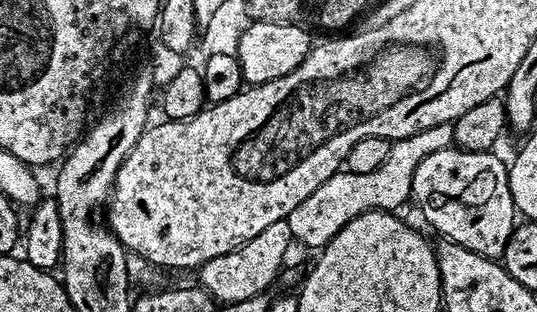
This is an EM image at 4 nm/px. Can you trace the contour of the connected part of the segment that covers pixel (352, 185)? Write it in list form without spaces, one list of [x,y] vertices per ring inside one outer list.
[[[439,124],[430,130],[407,136],[406,139],[391,143],[391,154],[378,170],[367,174],[354,174],[341,170],[331,175],[326,183],[318,186],[301,205],[296,206],[288,215],[290,232],[293,239],[315,250],[323,249],[355,217],[370,211],[395,211],[411,197],[414,170],[429,154],[453,145],[452,124]]]

